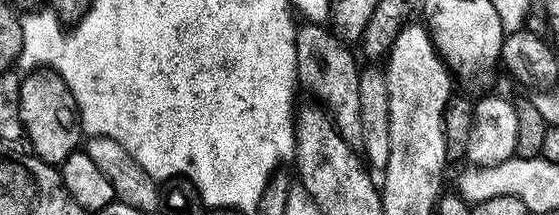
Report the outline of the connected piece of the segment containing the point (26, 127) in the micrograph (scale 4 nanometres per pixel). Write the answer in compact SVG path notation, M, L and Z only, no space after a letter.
M29 73L22 78L21 126L27 139L29 135L29 143L33 146L32 154L51 167L60 168L82 150L83 132L77 102L59 75Z

